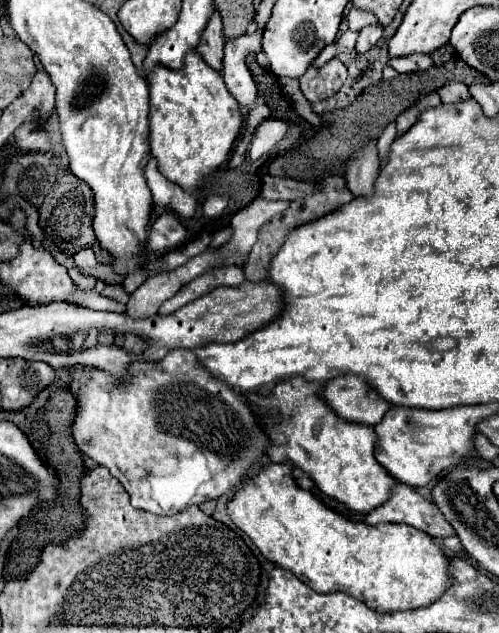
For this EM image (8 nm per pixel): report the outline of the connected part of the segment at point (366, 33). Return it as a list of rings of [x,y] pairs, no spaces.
[[[378,24],[378,26],[366,26],[366,28],[362,28],[354,50],[356,50],[358,54],[364,54],[366,50],[370,50],[370,48],[378,42],[380,36],[382,36],[382,26],[380,26],[380,24]]]

